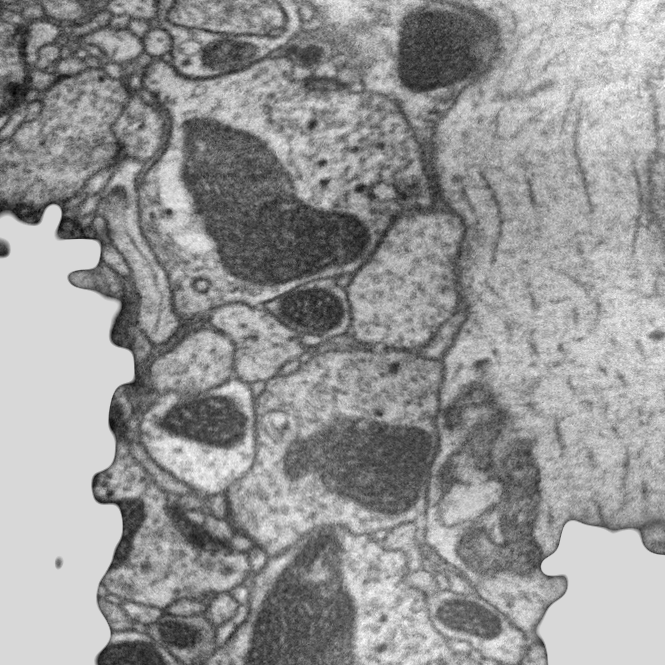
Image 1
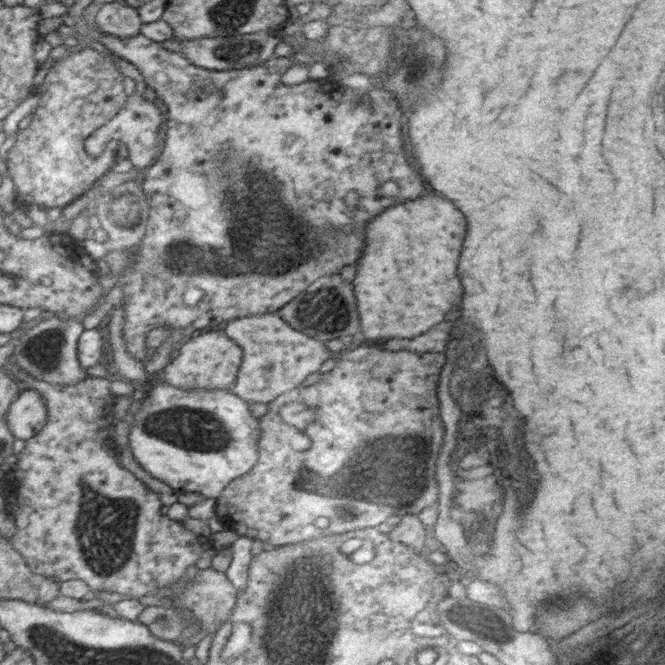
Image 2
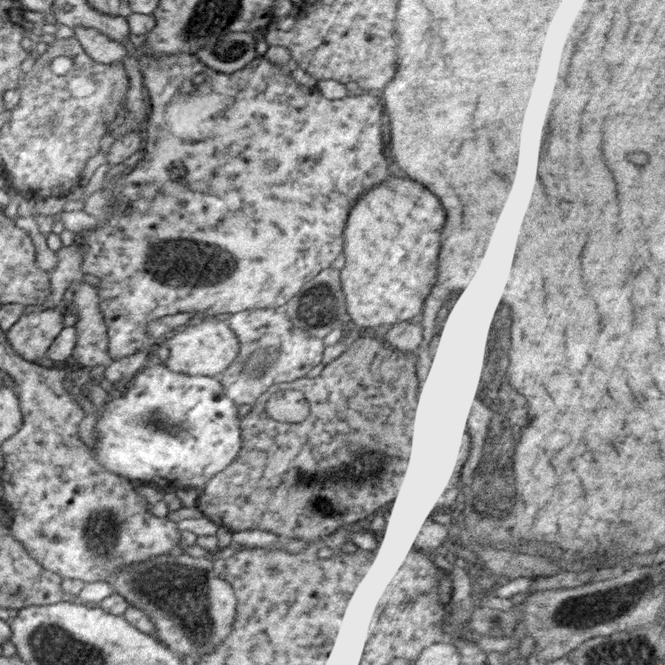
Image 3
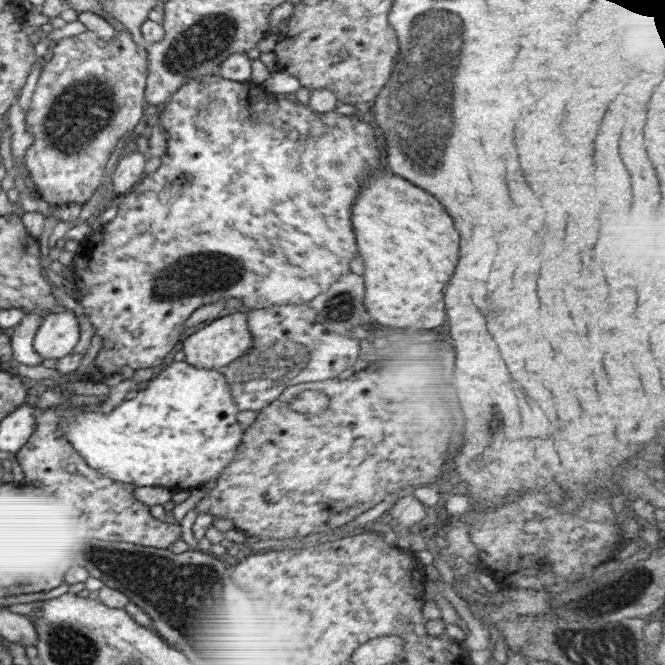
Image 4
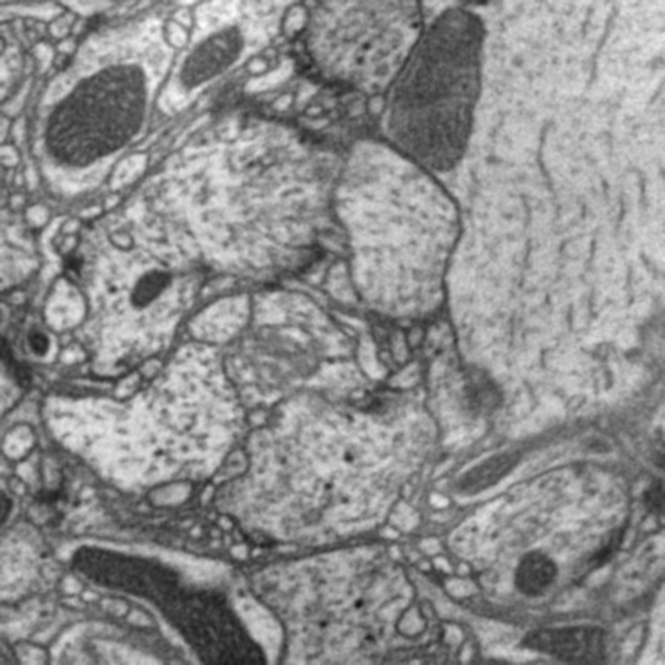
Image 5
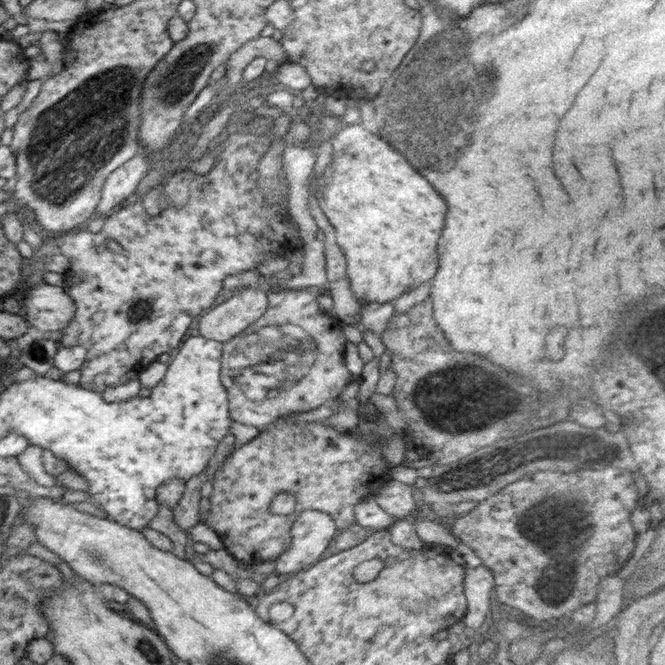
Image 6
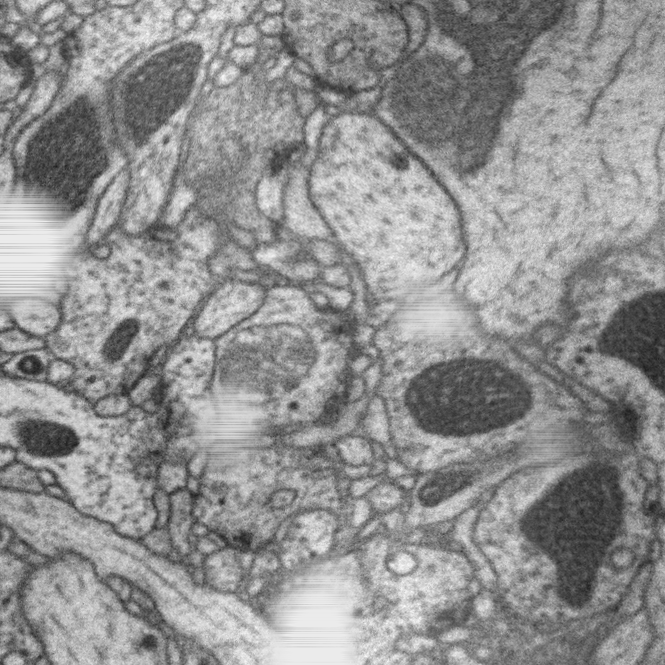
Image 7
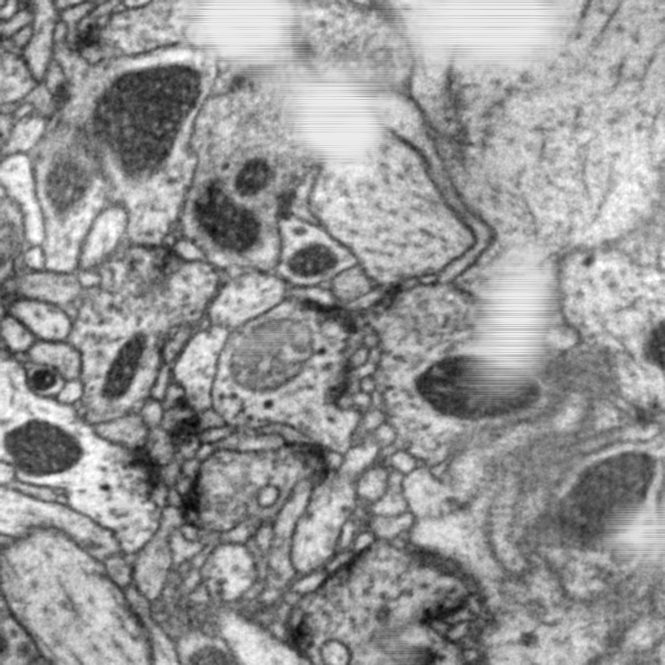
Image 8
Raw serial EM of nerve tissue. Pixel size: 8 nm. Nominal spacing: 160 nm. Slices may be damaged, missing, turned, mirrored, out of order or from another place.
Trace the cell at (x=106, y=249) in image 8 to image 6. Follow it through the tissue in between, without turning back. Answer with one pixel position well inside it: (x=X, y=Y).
(x=120, y=185)

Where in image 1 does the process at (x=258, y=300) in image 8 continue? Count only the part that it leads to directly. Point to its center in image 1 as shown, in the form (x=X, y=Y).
(x=204, y=359)

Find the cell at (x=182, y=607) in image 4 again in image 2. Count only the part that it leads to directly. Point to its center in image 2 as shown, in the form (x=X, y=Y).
(x=211, y=597)

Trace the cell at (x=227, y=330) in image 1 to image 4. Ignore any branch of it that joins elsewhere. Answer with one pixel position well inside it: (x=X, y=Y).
(x=261, y=374)

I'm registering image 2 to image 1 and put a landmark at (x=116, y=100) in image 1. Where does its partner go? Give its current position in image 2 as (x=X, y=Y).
(x=117, y=95)

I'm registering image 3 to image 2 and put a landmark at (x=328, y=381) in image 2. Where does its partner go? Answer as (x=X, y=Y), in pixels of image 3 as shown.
(x=315, y=376)

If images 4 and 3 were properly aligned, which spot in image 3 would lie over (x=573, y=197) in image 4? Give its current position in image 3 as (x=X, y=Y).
(x=580, y=197)

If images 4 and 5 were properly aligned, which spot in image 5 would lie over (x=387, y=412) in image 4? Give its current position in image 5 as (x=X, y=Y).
(x=391, y=430)

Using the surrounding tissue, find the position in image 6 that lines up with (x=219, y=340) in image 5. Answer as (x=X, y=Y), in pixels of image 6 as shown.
(x=220, y=347)

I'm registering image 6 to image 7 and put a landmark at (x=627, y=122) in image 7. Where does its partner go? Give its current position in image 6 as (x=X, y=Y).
(x=613, y=116)

